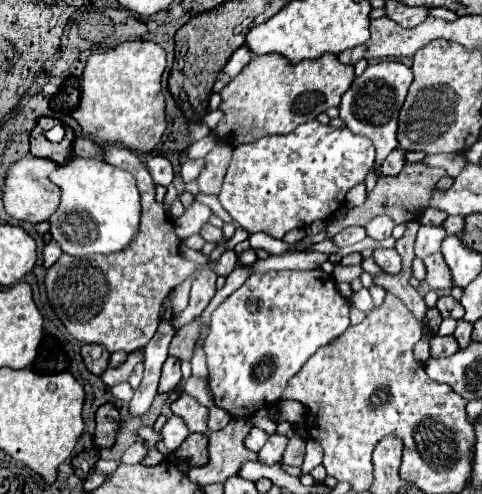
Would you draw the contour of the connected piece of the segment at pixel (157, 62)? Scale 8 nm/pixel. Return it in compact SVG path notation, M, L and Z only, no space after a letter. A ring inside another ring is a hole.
M124 42L114 50L92 54L82 80L82 100L74 100L74 120L100 142L122 144L134 152L152 152L166 130L166 100L162 96L162 74L166 52L156 42Z

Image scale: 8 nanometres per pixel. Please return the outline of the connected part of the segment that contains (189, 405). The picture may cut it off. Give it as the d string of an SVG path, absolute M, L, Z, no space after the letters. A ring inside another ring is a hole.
M182 392L180 398L176 402L172 402L172 412L176 416L180 416L186 426L190 428L190 432L206 432L206 424L208 424L208 408L202 406L194 396Z

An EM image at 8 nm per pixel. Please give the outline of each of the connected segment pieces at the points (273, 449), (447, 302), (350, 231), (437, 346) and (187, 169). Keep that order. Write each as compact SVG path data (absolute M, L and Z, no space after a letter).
M272 434L268 444L264 444L264 448L258 452L260 462L262 464L278 464L282 460L282 454L288 446L288 436L282 434Z
M442 296L436 304L436 308L440 310L440 314L444 318L454 318L454 320L460 320L464 316L464 308L458 300L454 300L452 296Z
M350 226L350 228L340 230L334 236L334 244L338 244L338 246L350 246L350 244L356 244L356 242L360 242L364 238L366 238L366 228L364 226Z
M436 336L436 340L432 340L432 344L430 344L430 354L432 354L434 358L452 356L452 354L456 354L458 350L460 350L460 346L458 346L458 342L456 342L454 336L446 336L446 338Z
M198 158L198 160L186 160L186 162L182 164L182 170L180 170L184 182L194 180L194 178L200 174L200 168L204 168L204 158Z

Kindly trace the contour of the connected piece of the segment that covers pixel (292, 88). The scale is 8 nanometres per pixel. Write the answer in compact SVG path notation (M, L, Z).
M256 54L250 64L220 92L220 110L224 112L224 120L218 124L218 138L220 142L238 146L260 136L288 134L298 124L316 120L318 114L338 106L354 78L354 66L342 64L336 54L324 54L322 58L302 60L298 64L280 54Z

